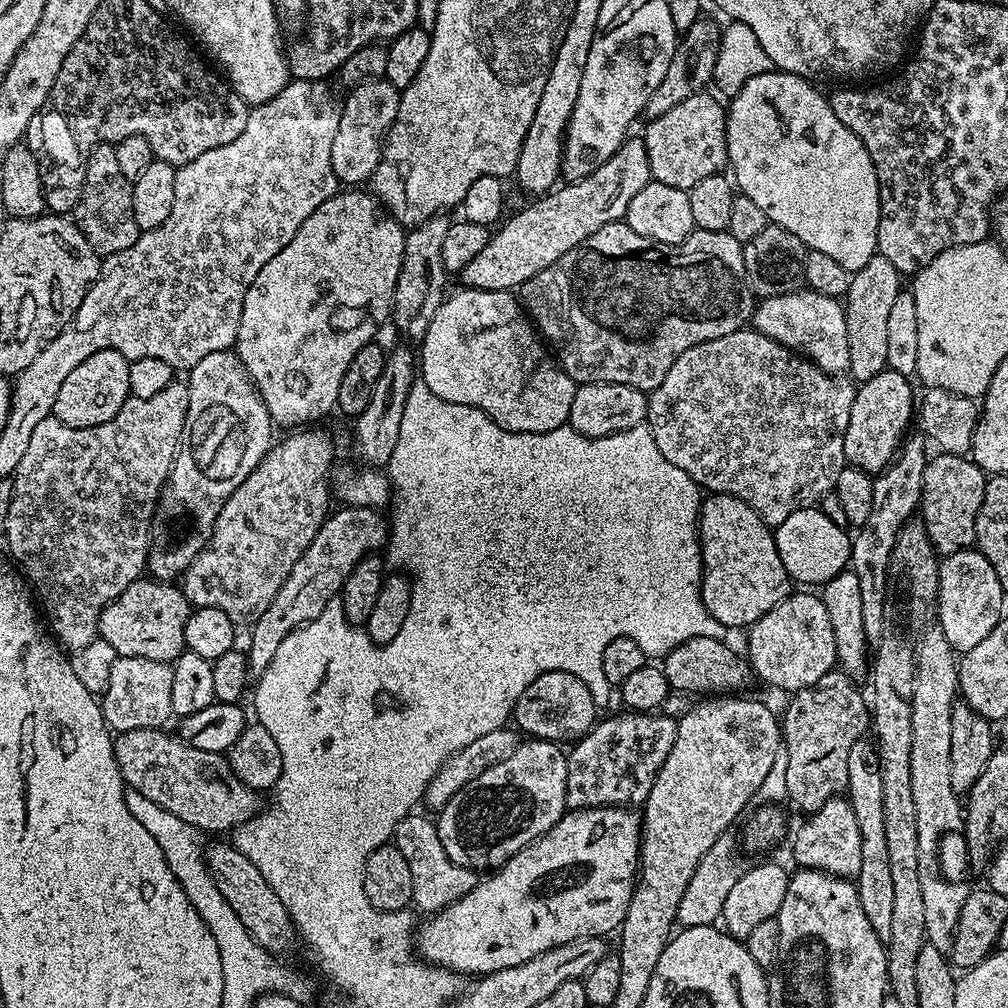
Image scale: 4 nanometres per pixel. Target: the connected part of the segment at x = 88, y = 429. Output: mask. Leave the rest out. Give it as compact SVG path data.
M176 378L164 390L158 390L158 394L154 394L154 398L138 398L129 395L122 410L118 410L118 414L114 414L114 418L110 418L110 422L102 422L102 426L86 426L85 428L66 426L66 422L58 422L58 418L53 415L42 418L42 422L38 422L38 426L34 426L34 435L31 436L30 443L26 445L26 454L22 454L22 462L18 462L14 473L14 491L10 502L10 514L6 518L6 526L2 530L2 536L8 539L7 555L18 565L19 571L26 577L31 591L35 593L38 600L38 595L40 595L41 601L39 600L39 603L42 605L42 612L46 617L46 624L51 635L69 653L82 650L86 646L90 646L90 642L97 640L102 610L107 604L114 602L114 598L118 598L118 594L122 594L122 590L126 590L126 586L130 586L135 580L141 579L145 575L148 562L148 542L152 531L152 515L156 509L156 500L160 497L164 483L168 480L168 472L176 460L176 449L180 447L180 439L186 426L187 409L188 385L183 379Z

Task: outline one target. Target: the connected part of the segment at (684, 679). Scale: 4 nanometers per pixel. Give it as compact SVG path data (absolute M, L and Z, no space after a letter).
M690 638L668 655L663 657L662 667L668 687L673 693L685 694L684 692L704 692L700 694L740 694L743 688L748 688L754 681L752 665L743 655L740 656L728 645L728 642L718 638Z

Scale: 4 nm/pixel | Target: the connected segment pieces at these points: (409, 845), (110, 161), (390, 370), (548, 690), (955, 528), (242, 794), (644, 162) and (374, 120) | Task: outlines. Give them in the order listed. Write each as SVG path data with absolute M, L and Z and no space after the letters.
M409 814L398 822L394 843L398 850L402 850L402 858L406 858L406 863L410 865L410 878L414 878L412 904L420 907L424 914L435 914L458 902L458 898L470 894L478 882L478 876L473 869L450 862L450 854L446 854L438 838L435 819L427 820L416 815Z
M97 144L88 156L82 198L74 209L74 223L101 258L130 250L138 242L141 231L138 222L134 222L132 185L118 167L118 154L111 144Z
M396 348L384 357L382 374L378 374L378 382L374 382L372 400L362 410L360 416L355 417L356 424L356 452L363 463L368 466L387 465L394 454L394 445L398 442L398 429L402 426L402 410L406 410L406 394L410 386L418 380L418 356L408 348Z
M550 670L534 678L534 682L530 682L526 690L522 690L514 713L515 727L521 733L524 731L525 737L553 742L577 741L587 732L591 732L592 725L597 723L597 720L598 709L594 698L590 698L586 682L562 670Z
M940 452L929 459L922 474L922 498L918 516L934 550L941 557L975 545L976 519L987 485L986 474L967 455Z
M159 728L115 733L112 745L114 746L114 758L118 762L118 770L128 788L133 788L143 797L150 798L155 804L162 806L162 809L168 810L189 827L201 833L231 833L239 824L252 820L261 811L261 797L253 788L246 786L236 777L234 770L228 765L227 755L210 750L198 750L185 740L181 740L179 735L172 733L171 736L168 730Z
M625 139L618 151L610 158L606 158L606 162L602 162L602 166L594 170L594 174L581 180L561 183L555 190L541 195L535 201L537 204L528 204L521 212L514 213L512 217L509 215L489 235L485 248L472 261L466 262L464 269L458 273L458 280L461 280L459 283L465 288L474 290L512 292L523 286L530 278L537 276L542 270L546 270L546 266L554 266L554 262L558 262L562 254L586 242L586 238L590 238L594 230L602 230L602 226L623 221L630 201L634 199L634 194L638 194L638 190L642 190L642 186L646 186L652 179L650 157L646 154L643 139L632 139Z
M377 78L365 80L355 85L348 97L342 100L342 115L338 122L338 134L334 134L334 150L330 158L330 166L334 166L337 181L344 186L360 186L363 182L371 181L374 170L380 165L380 156L384 153L384 142L388 131L392 129L394 118L398 114L401 89L396 88L389 80Z

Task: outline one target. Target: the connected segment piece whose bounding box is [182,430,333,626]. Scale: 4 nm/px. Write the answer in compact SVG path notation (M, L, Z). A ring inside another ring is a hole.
M298 430L294 436L288 436L284 441L273 443L268 453L262 458L260 465L250 474L250 478L246 478L246 482L242 482L242 486L238 486L238 490L234 490L234 494L230 494L230 498L222 506L222 510L216 519L216 525L212 531L212 537L208 539L208 545L200 551L198 558L194 558L194 562L190 562L190 566L184 572L182 577L182 591L184 597L188 599L189 605L196 608L217 608L222 610L222 614L226 614L226 618L230 618L230 622L237 626L251 626L256 623L258 618L262 618L262 614L266 614L266 610L270 606L270 602L274 602L274 598L278 594L278 590L286 582L286 578L290 574L290 570L294 570L294 562L298 562L298 558L302 558L302 554L306 550L306 546L310 546L310 542L314 542L314 534L330 515L330 507L328 508L328 496L330 500L330 473L332 468L332 440L324 432L308 432L312 430Z

